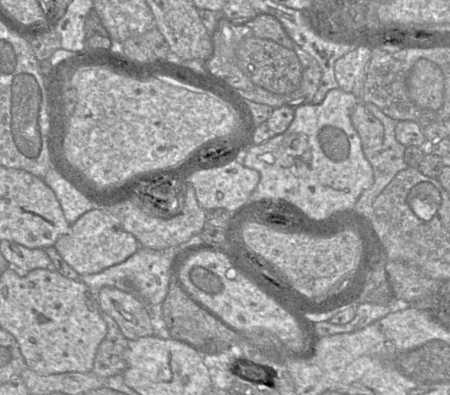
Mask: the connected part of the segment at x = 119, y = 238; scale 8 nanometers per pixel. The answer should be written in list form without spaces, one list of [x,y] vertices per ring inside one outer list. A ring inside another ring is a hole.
[[[92,209],[70,226],[70,232],[58,238],[54,245],[63,260],[79,275],[96,274],[120,264],[139,248],[136,238],[123,230],[119,221],[107,211]]]

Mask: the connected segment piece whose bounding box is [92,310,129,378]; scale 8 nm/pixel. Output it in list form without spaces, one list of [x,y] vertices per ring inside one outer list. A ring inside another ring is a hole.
[[[106,312],[101,315],[107,324],[107,335],[96,353],[92,372],[98,376],[109,378],[122,374],[127,367],[123,352],[129,340],[122,333],[117,322]]]

